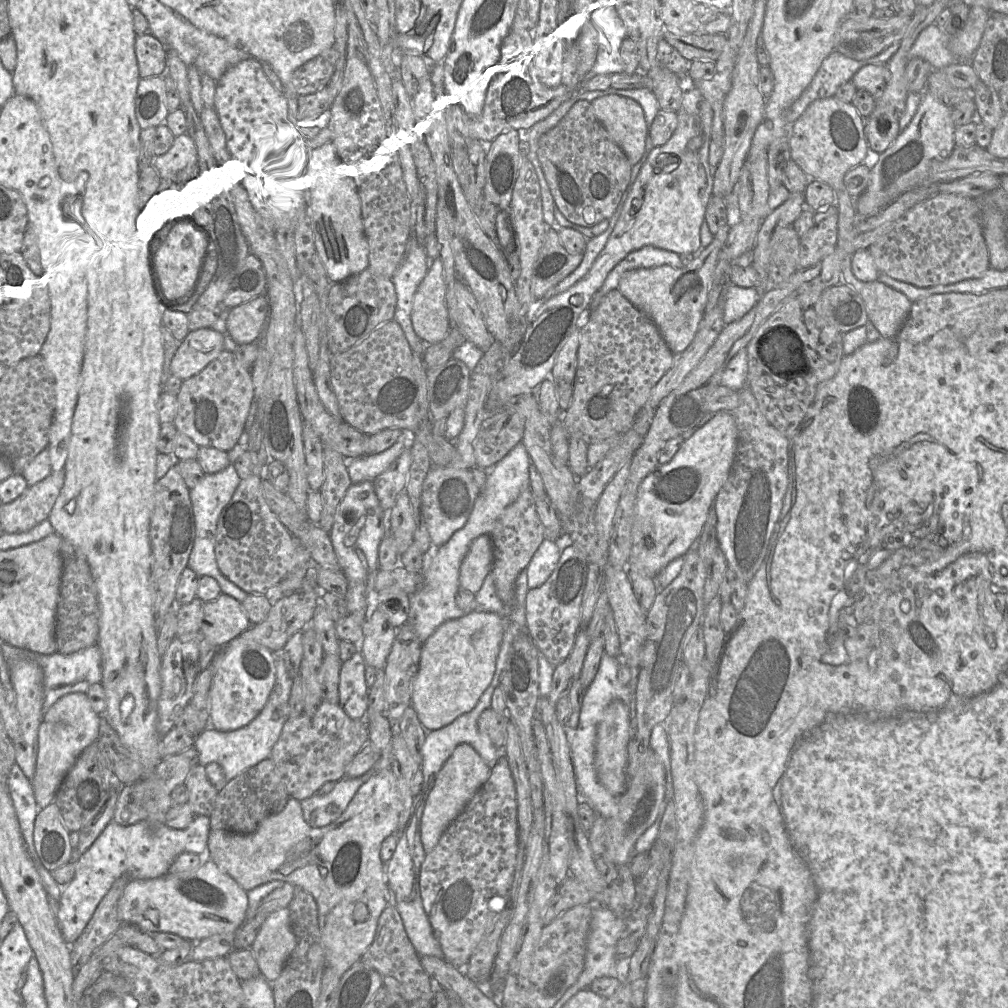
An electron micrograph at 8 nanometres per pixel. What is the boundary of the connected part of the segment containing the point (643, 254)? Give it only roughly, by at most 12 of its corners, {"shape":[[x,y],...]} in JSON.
{"shape":[[653,246],[630,252],[609,272],[593,296],[592,312],[627,271],[684,267],[680,255]]}

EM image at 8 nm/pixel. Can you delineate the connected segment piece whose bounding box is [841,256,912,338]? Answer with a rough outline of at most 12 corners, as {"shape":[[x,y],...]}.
{"shape":[[842,262],[842,282],[865,303],[868,321],[883,338],[896,337],[912,302],[879,282],[853,274]]}

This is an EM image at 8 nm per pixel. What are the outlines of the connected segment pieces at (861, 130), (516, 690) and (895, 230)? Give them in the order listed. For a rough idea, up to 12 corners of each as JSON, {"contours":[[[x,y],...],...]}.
{"contours":[[[835,96],[790,125],[792,159],[837,193],[838,242],[858,216],[844,177],[869,150],[865,118]],[[564,544],[529,589],[497,687],[525,764],[536,754],[541,652],[556,667],[581,629],[589,562]],[[935,194],[869,247],[917,287],[990,268],[977,199]]]}

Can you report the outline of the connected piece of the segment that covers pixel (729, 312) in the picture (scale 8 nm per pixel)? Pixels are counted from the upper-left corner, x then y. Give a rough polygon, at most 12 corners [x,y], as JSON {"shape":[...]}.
{"shape":[[728,284],[723,319],[731,324],[760,300],[758,288]]}

